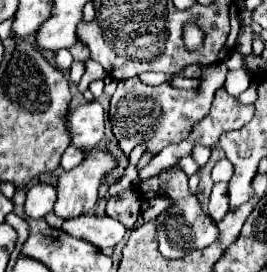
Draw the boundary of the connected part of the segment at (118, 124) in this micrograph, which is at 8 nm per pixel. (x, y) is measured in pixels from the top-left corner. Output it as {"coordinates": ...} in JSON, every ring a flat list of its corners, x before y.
{"coordinates":[[222,62,212,64,210,72,204,74,204,82,200,84,198,90,178,90,168,82,160,86,146,86,140,82,140,78,120,80,110,100,110,122,112,122,112,132,124,154,130,154,136,142,142,140,148,144,148,152,152,154,158,154,168,144,182,142,192,130,192,126,208,114,214,92,224,84,226,70,228,70,226,64]]}

